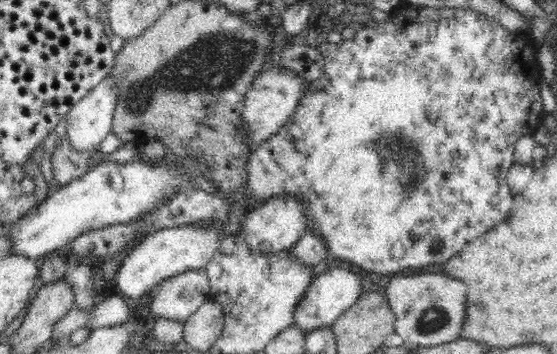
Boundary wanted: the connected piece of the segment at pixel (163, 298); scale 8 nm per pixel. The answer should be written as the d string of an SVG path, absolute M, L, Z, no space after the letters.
M206 269L191 270L164 279L152 290L149 313L156 319L186 321L210 296Z

